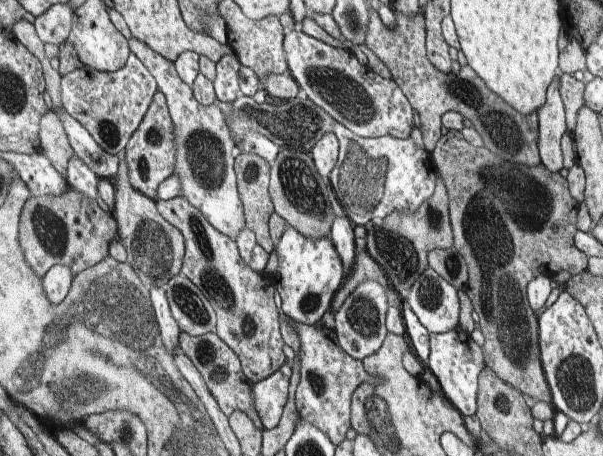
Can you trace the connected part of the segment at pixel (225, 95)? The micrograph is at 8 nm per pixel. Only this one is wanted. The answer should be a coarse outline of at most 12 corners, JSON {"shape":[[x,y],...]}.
{"shape":[[226,53],[216,63],[213,81],[217,100],[232,103],[238,95],[236,55]]}

